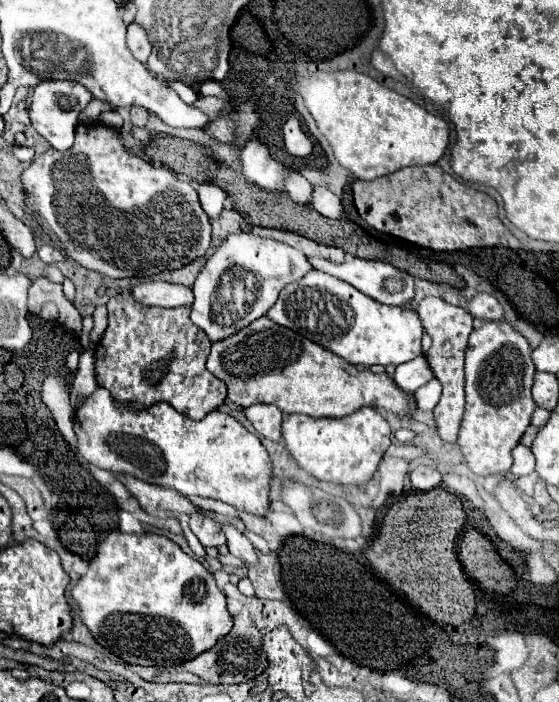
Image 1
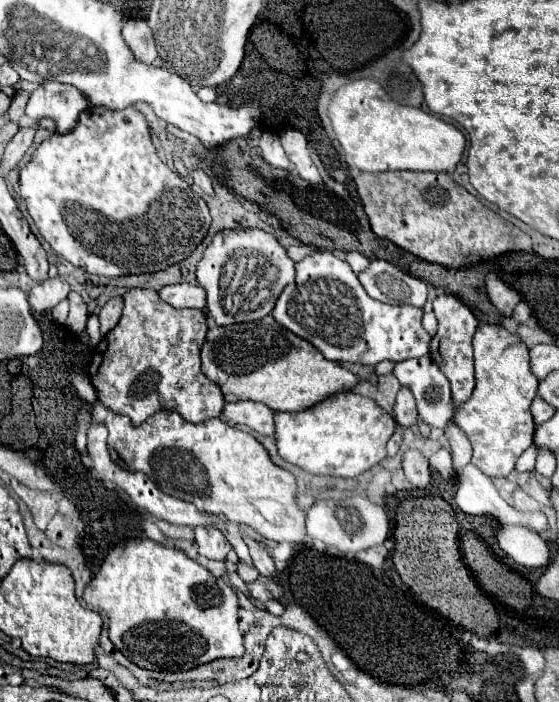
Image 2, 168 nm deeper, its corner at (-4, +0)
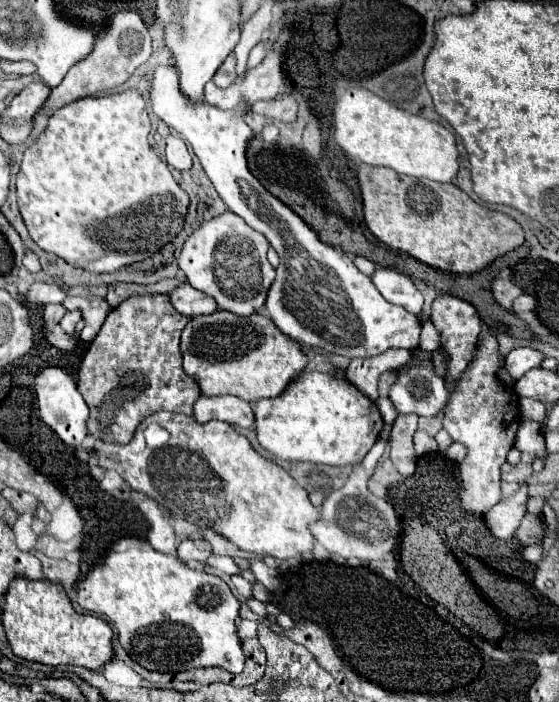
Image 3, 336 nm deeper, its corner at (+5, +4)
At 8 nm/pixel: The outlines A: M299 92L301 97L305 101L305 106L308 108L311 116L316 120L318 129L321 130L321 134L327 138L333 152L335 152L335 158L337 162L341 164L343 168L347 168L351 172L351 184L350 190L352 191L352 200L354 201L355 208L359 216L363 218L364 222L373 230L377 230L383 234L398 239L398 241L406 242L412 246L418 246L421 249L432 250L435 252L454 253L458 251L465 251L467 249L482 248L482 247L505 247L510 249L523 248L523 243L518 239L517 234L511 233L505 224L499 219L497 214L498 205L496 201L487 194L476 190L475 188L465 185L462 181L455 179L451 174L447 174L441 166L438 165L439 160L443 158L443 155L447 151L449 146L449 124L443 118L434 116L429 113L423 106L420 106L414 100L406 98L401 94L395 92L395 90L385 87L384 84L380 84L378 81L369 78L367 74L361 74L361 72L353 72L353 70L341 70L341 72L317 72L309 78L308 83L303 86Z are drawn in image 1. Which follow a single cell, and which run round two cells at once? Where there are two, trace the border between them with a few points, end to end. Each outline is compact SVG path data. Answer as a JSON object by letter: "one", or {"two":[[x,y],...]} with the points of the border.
{"A":{"two":[[437,164],[408,165],[373,179],[353,179]]}}

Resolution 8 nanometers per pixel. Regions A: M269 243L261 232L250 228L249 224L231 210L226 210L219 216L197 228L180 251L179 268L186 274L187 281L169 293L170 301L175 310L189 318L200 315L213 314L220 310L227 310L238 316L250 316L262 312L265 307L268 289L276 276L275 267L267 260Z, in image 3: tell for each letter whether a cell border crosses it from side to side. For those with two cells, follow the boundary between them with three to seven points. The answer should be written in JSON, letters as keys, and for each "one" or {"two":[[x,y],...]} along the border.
{"A":{"two":[[186,282],[209,295],[219,308]]}}

